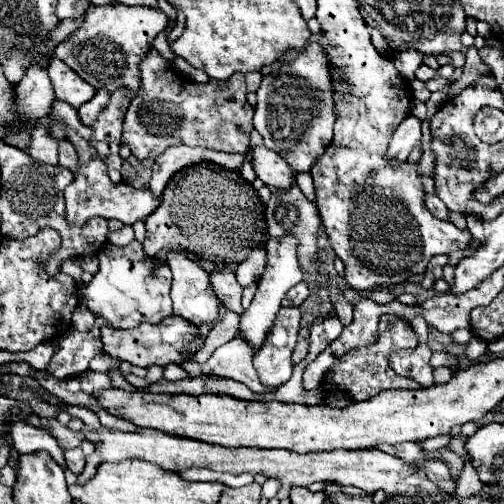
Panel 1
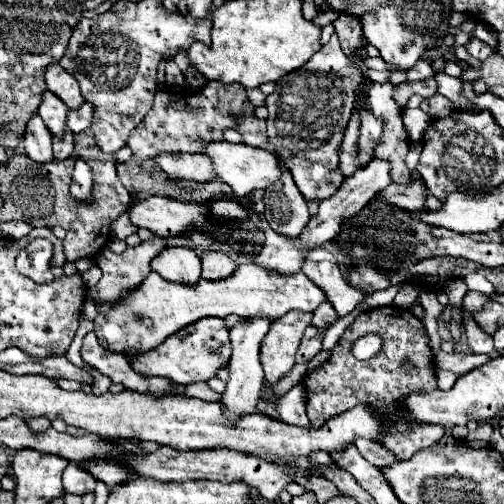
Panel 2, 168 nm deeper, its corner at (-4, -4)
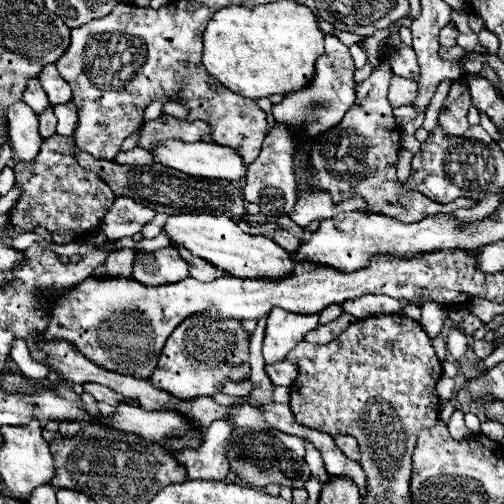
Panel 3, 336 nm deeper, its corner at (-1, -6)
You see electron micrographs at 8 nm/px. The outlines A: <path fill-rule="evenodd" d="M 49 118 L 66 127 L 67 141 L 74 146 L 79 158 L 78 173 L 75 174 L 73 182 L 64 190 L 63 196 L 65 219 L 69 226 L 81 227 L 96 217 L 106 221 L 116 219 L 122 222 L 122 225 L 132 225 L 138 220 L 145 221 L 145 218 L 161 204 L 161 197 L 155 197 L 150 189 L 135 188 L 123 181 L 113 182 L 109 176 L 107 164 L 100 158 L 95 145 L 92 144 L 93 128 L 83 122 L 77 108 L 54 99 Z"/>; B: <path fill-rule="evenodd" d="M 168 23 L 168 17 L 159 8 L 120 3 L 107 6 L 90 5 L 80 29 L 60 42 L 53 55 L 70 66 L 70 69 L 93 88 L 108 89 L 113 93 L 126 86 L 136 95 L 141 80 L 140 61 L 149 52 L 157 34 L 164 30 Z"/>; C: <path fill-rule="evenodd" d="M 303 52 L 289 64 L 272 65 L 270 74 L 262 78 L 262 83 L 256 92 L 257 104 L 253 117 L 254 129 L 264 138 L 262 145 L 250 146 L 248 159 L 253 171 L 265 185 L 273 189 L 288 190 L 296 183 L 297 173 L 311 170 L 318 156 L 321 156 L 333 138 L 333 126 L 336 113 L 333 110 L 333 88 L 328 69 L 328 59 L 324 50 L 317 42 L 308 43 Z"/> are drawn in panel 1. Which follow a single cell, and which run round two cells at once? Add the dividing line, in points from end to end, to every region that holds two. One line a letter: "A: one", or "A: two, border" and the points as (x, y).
A: one
B: one
C: two, border (262, 144), (276, 151), (297, 172)

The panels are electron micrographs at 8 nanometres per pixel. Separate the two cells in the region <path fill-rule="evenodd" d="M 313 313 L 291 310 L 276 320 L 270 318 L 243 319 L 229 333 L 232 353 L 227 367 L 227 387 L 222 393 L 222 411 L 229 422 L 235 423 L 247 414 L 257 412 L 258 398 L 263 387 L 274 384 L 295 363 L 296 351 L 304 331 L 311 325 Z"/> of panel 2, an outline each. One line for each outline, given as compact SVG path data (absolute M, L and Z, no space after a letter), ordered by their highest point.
M291 310L272 321L269 332L260 345L259 354L266 384L274 384L284 374L291 372L296 351L312 319L313 313Z
M265 317L243 319L230 330L232 353L227 367L227 387L221 398L222 411L229 422L238 422L247 414L257 412L258 398L263 396L263 387L266 386L264 370L260 365L260 345L268 334L272 321Z

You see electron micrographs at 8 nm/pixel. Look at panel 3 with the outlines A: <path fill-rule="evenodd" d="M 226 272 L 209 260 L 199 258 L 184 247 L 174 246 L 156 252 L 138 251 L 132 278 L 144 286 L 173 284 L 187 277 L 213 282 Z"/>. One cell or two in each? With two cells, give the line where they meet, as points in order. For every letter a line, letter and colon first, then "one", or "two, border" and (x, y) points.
A: two, border (177, 248), (177, 252), (188, 263), (189, 276)

